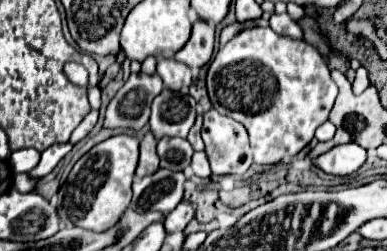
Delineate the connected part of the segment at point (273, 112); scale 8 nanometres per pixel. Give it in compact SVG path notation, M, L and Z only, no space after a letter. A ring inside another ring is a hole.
M259 26L239 32L215 54L207 70L207 90L211 104L219 114L231 116L247 128L253 148L253 160L261 166L279 164L285 156L295 156L297 152L301 152L315 138L315 130L329 120L329 110L333 108L333 102L337 98L337 86L331 80L327 62L317 52L317 48L307 42L279 36L271 28ZM243 62L251 62L261 68L227 68Z

